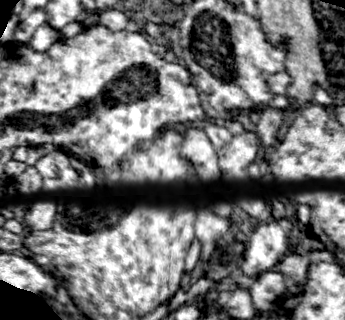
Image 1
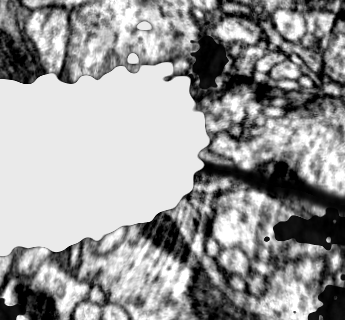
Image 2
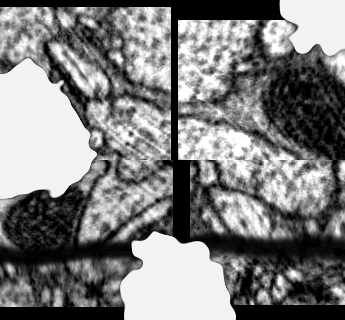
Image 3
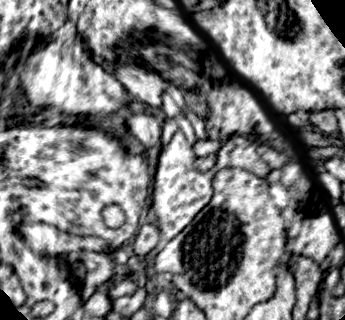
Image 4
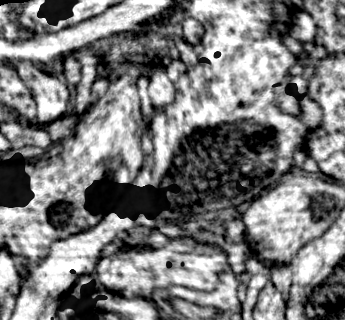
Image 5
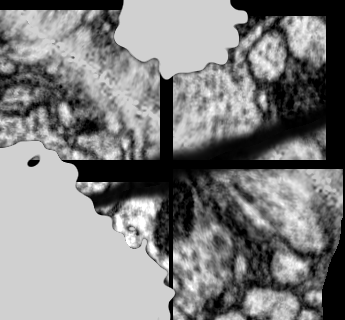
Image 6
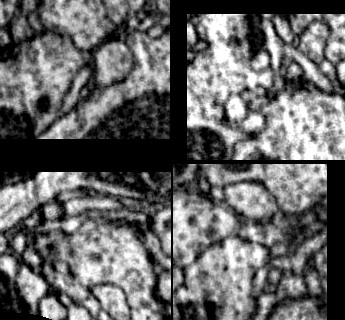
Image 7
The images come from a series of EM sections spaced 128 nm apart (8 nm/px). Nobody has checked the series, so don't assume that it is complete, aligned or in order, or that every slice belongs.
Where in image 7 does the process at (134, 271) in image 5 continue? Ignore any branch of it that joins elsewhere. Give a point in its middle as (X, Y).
(32, 258)

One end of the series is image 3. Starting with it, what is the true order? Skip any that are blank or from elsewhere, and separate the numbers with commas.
3, 4, 6, 1, 2, 7, 5

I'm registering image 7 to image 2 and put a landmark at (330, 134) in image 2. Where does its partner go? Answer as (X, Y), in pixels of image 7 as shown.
(302, 115)

